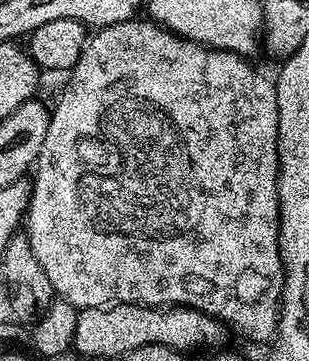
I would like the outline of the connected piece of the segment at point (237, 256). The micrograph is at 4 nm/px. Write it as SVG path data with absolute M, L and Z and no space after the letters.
M147 18L126 20L108 28L100 28L88 39L83 48L81 58L69 73L71 81L67 89L59 96L55 108L50 109L51 121L49 130L45 130L45 142L41 142L41 154L35 159L33 169L33 183L31 185L31 205L27 208L25 217L25 235L33 246L33 254L37 254L37 262L41 262L41 270L49 274L49 282L53 282L56 297L68 300L75 308L106 308L112 304L144 304L146 308L165 308L168 306L182 306L196 308L213 318L222 320L232 333L244 336L255 344L266 345L275 335L279 305L283 303L283 263L279 249L279 119L277 118L277 90L274 83L266 80L257 69L251 65L250 59L239 56L235 52L226 52L220 48L207 48L184 36L176 36L167 28L160 28L158 24Z

